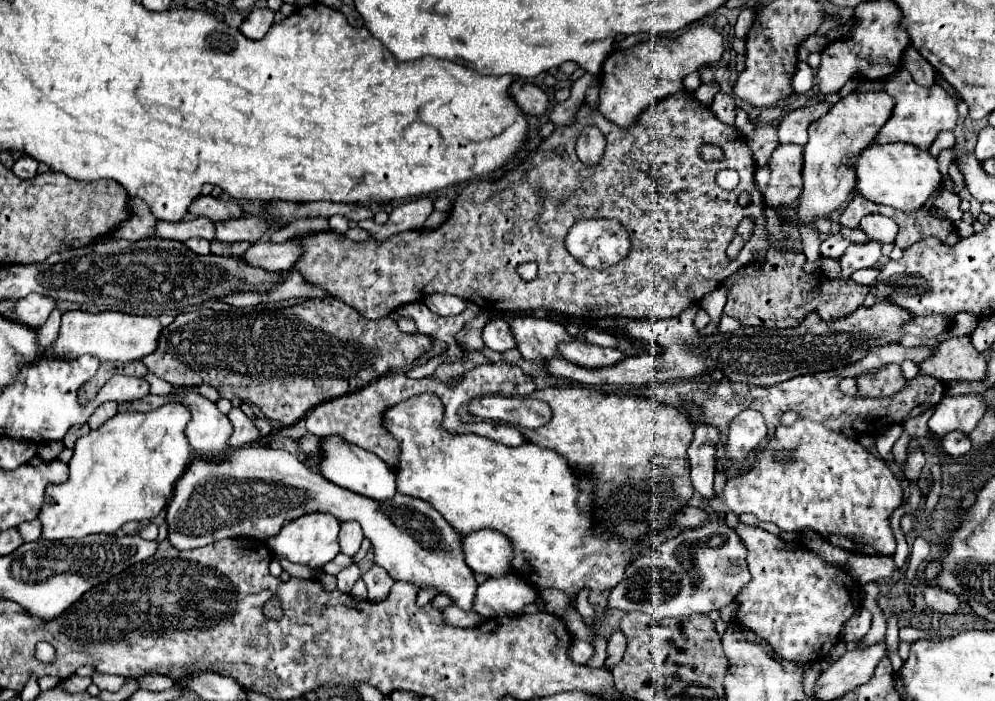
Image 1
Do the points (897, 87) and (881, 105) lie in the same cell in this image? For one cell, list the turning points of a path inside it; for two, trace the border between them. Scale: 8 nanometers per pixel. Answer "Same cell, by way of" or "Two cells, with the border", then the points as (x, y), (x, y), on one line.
Two cells, with the border (873, 144), (873, 138), (877, 136), (880, 129), (891, 117), (895, 105), (894, 98), (884, 89)

